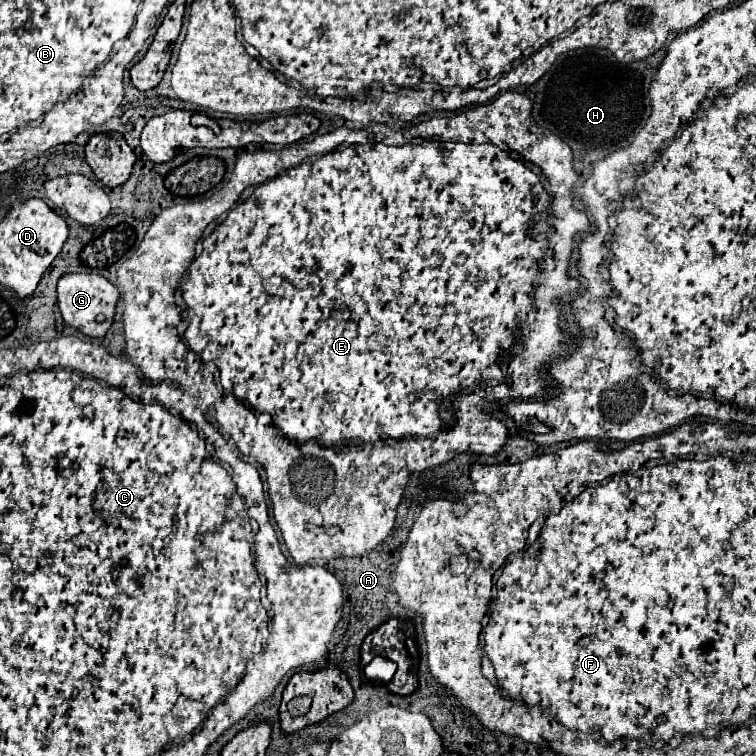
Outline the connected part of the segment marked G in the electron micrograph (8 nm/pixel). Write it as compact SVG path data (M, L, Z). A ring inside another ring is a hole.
M64 274L58 282L58 308L60 308L64 322L80 330L82 334L94 336L94 338L100 338L108 332L112 318L114 318L118 296L120 294L116 286L98 274ZM98 314L104 316L102 322L98 322Z

